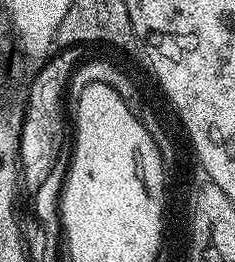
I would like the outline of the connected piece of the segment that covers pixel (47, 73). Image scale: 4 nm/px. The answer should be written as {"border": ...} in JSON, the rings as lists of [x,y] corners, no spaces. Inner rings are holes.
{"border":[[[77,50],[56,55],[31,80],[26,89],[26,111],[23,113],[22,135],[19,138],[19,162],[21,182],[29,193],[35,194],[57,162],[58,152],[65,139],[63,133],[63,100],[68,91],[68,80],[78,58]]]}

